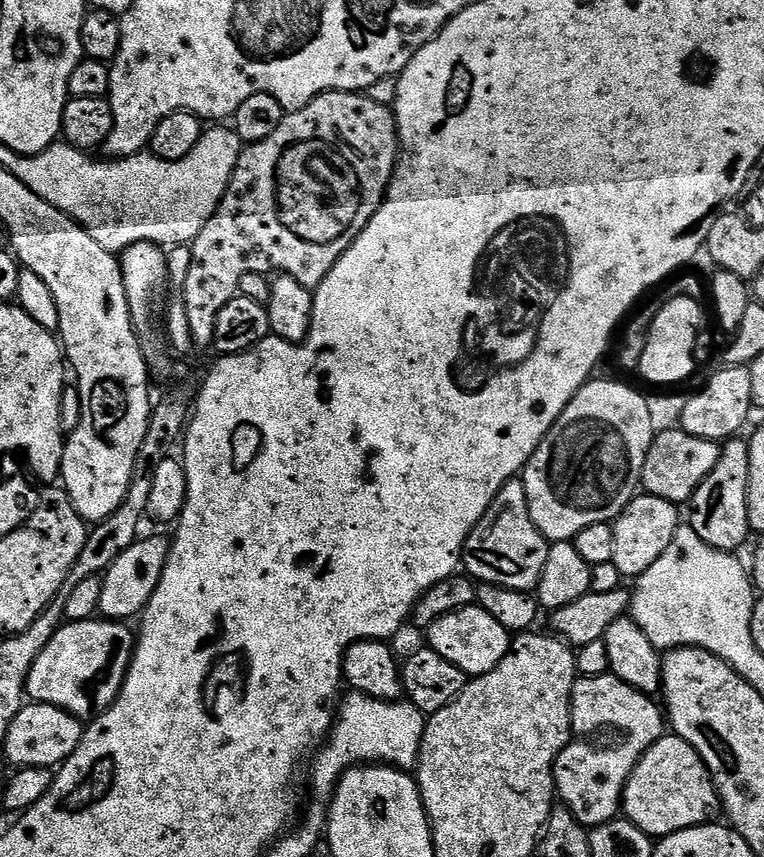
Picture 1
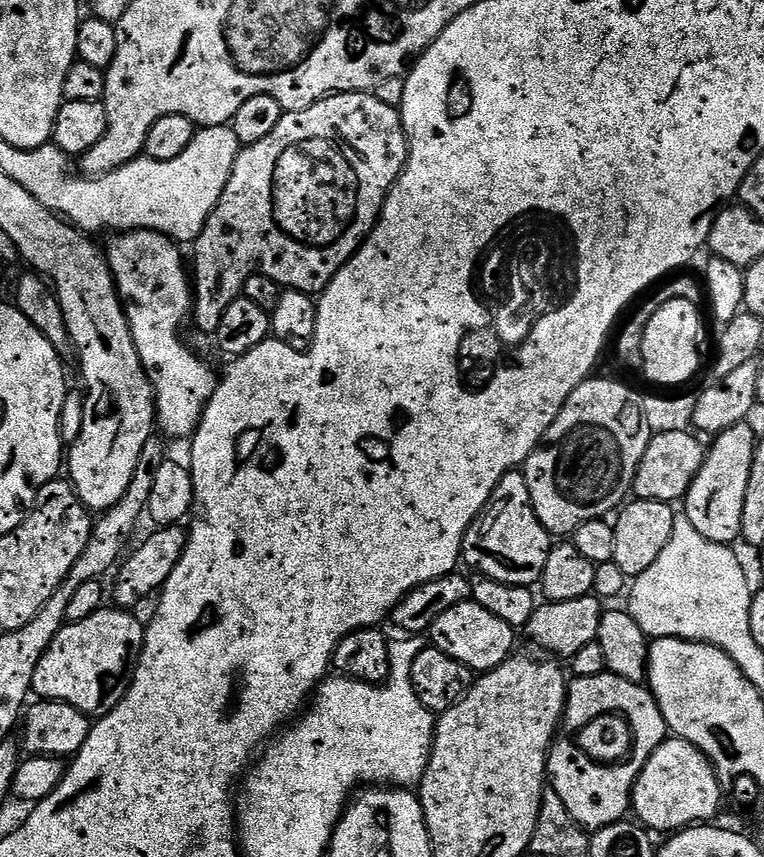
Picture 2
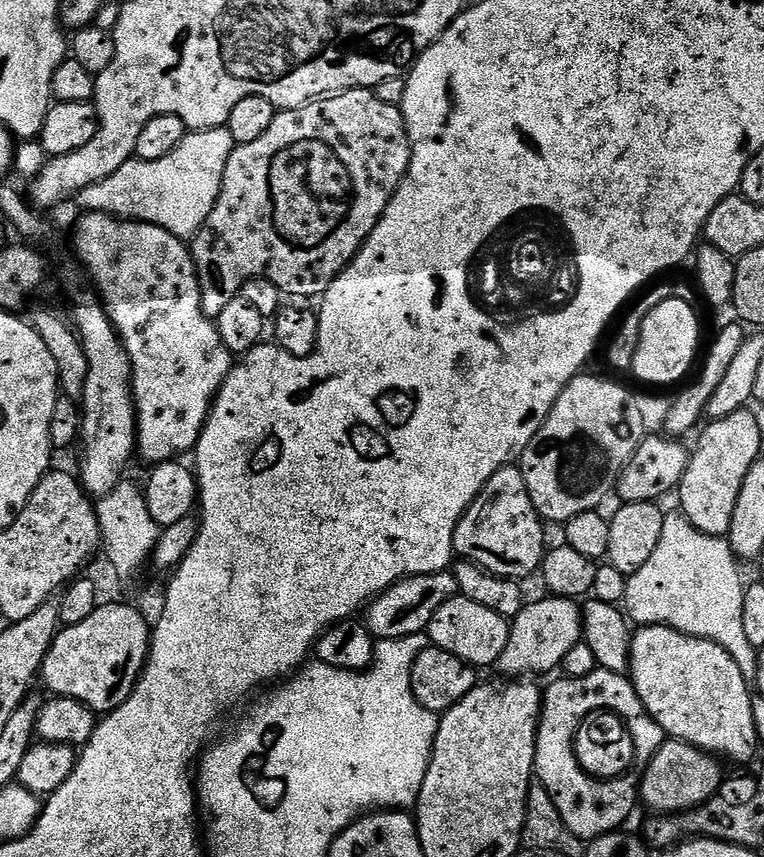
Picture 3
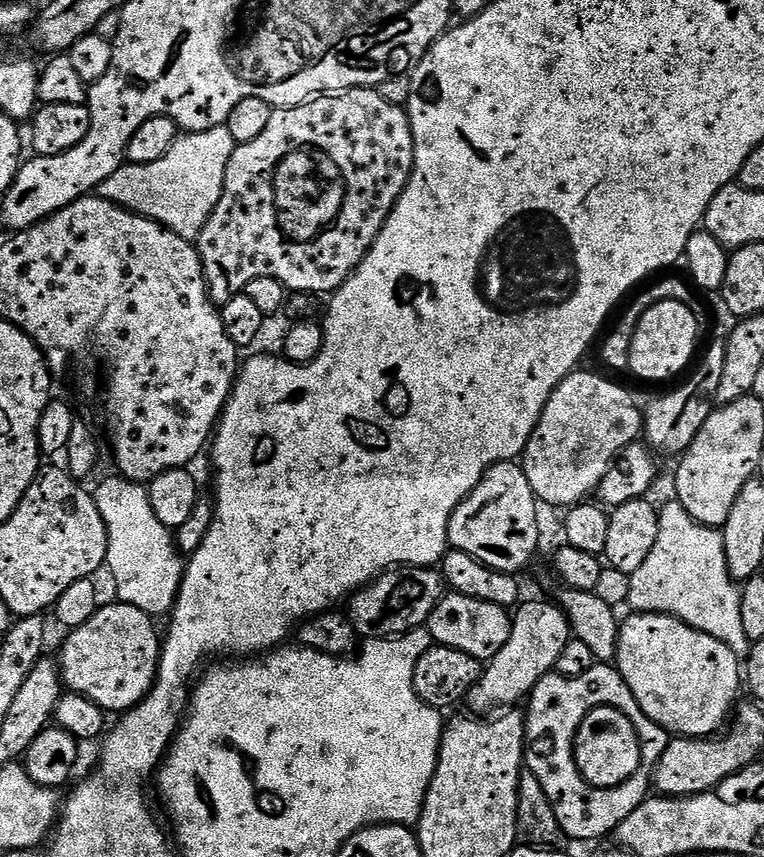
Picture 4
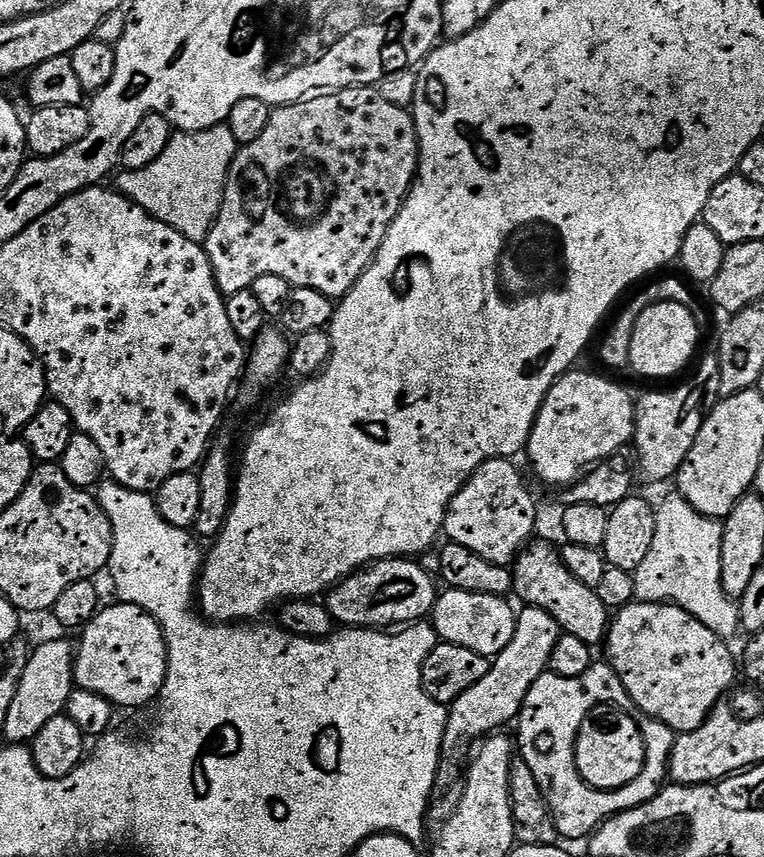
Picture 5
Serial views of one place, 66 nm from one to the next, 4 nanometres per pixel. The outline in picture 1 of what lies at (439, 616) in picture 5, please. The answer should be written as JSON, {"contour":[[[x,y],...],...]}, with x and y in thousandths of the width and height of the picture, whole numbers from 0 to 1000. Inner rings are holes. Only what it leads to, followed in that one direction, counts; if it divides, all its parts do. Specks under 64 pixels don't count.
{"contour":[[[626,707],[594,712],[589,716],[579,716],[558,734],[559,755],[567,756],[584,772],[594,772],[599,782],[607,784],[609,790],[622,791],[631,786],[641,786],[657,768],[665,765],[668,740],[636,712]]]}

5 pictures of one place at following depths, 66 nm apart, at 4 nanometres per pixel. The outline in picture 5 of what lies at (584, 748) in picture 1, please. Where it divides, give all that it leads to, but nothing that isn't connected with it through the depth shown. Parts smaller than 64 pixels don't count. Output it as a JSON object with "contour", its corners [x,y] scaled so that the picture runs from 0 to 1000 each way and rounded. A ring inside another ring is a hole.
{"contour":[[[777,772],[770,778],[767,786],[757,791],[736,791],[716,783],[703,791],[699,800],[686,811],[686,821],[681,826],[678,844],[674,846],[677,849],[673,863],[678,869],[679,886],[686,887],[688,894],[694,894],[694,903],[699,903],[699,912],[709,924],[709,931],[725,957],[725,964],[740,981],[759,979],[763,981],[774,977],[775,972],[800,952],[851,936],[851,931],[860,929],[874,905],[874,887],[880,882],[881,870],[885,869],[886,855],[835,826],[835,833],[839,833],[838,842],[843,849],[843,868],[848,870],[846,898],[840,901],[835,912],[827,915],[827,919],[822,915],[806,924],[772,922],[770,917],[762,915],[762,910],[757,910],[751,901],[746,873],[749,861],[757,854],[754,847],[759,838],[780,819],[798,824],[819,824],[819,831],[825,835],[830,833],[832,826],[819,810],[809,786],[793,772]]]}

